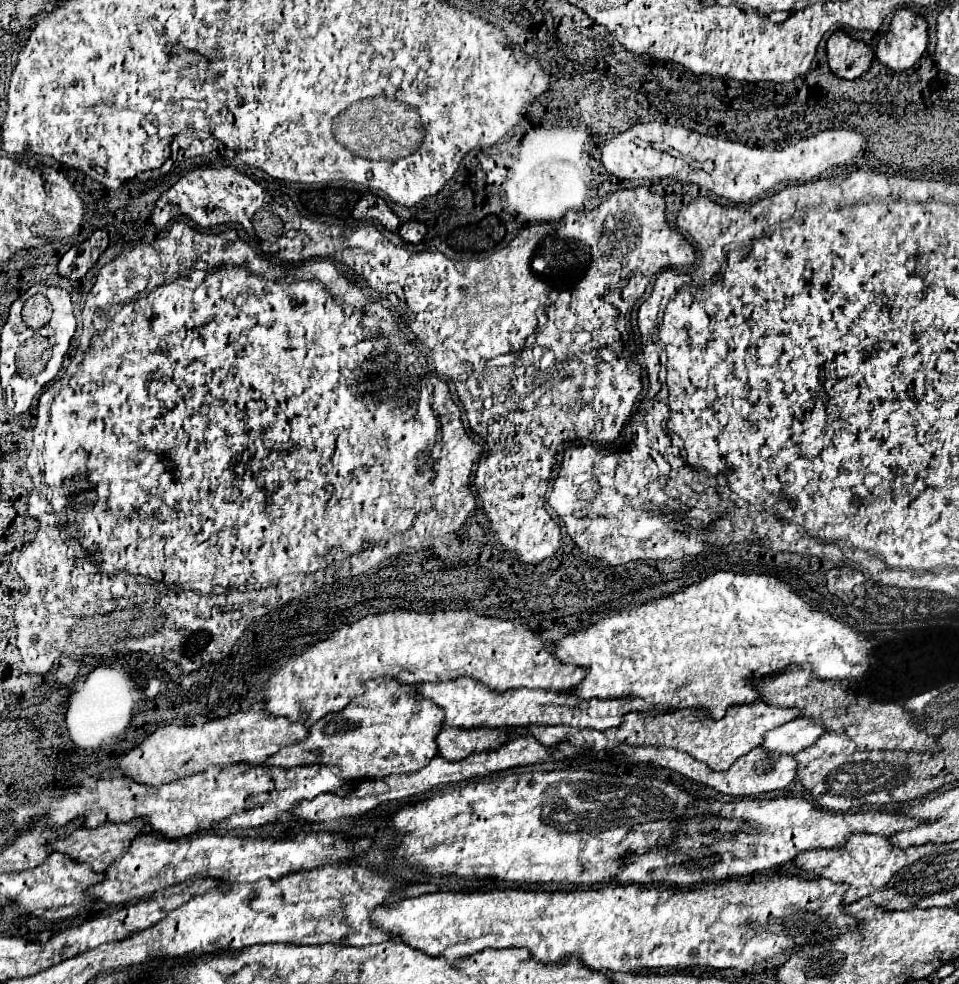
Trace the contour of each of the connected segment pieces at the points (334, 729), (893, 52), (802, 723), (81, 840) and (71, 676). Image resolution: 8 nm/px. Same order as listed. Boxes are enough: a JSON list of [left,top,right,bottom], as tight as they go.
[[263,678,443,780],[875,8,927,72],[761,718,825,754],[53,820,143,872],[55,658,79,686]]

